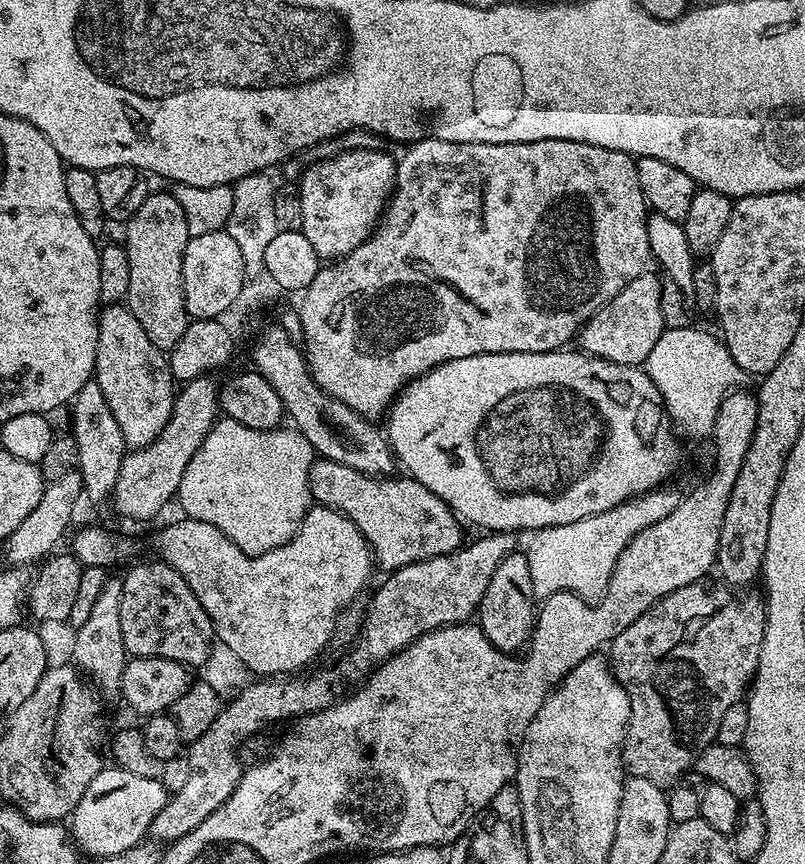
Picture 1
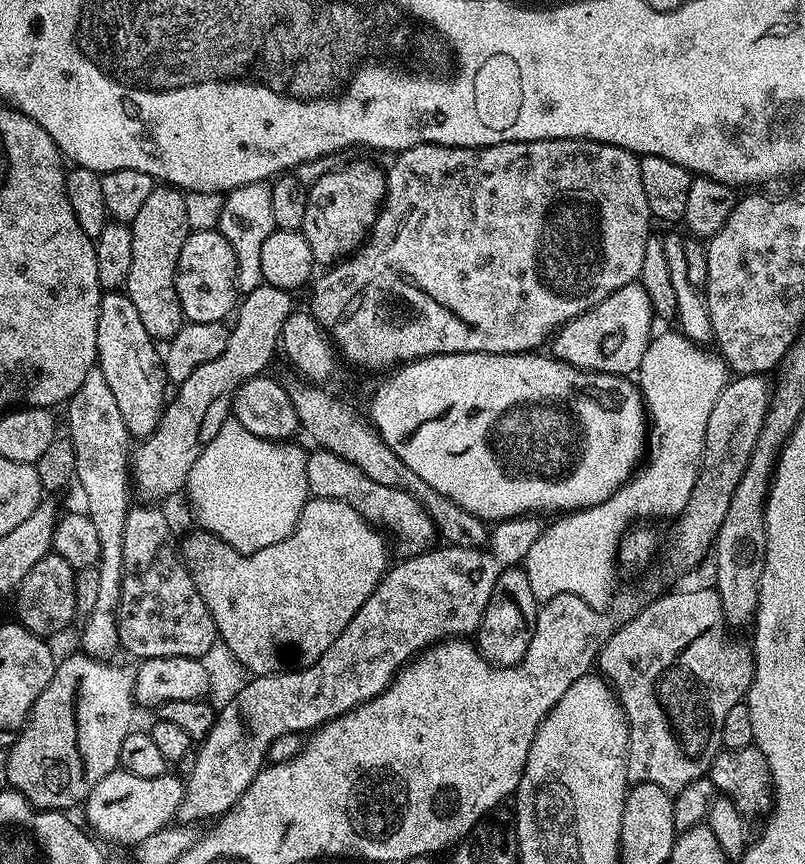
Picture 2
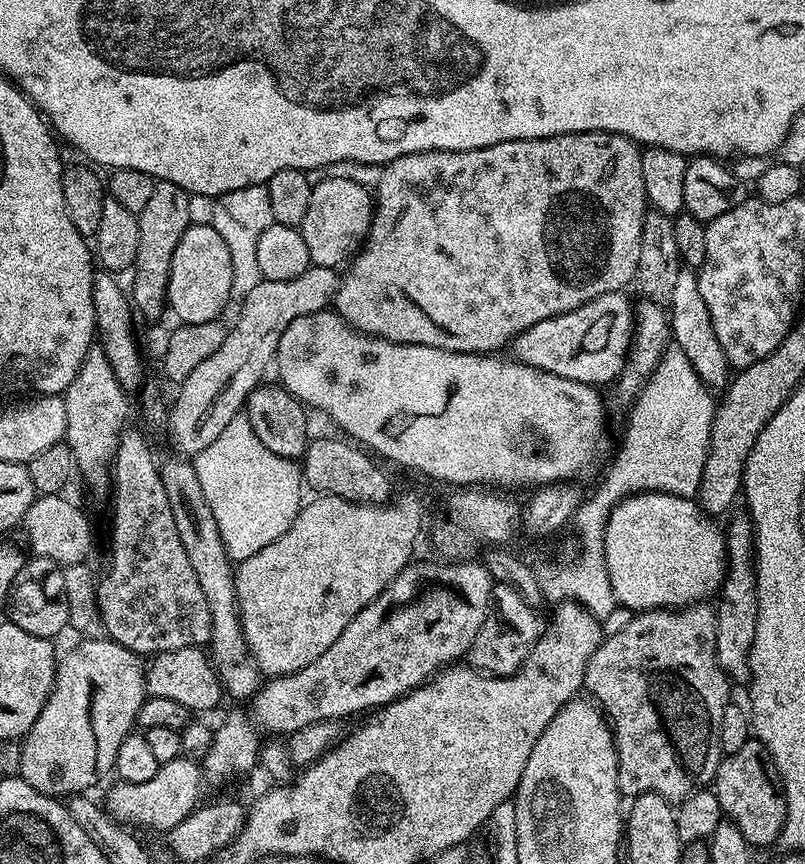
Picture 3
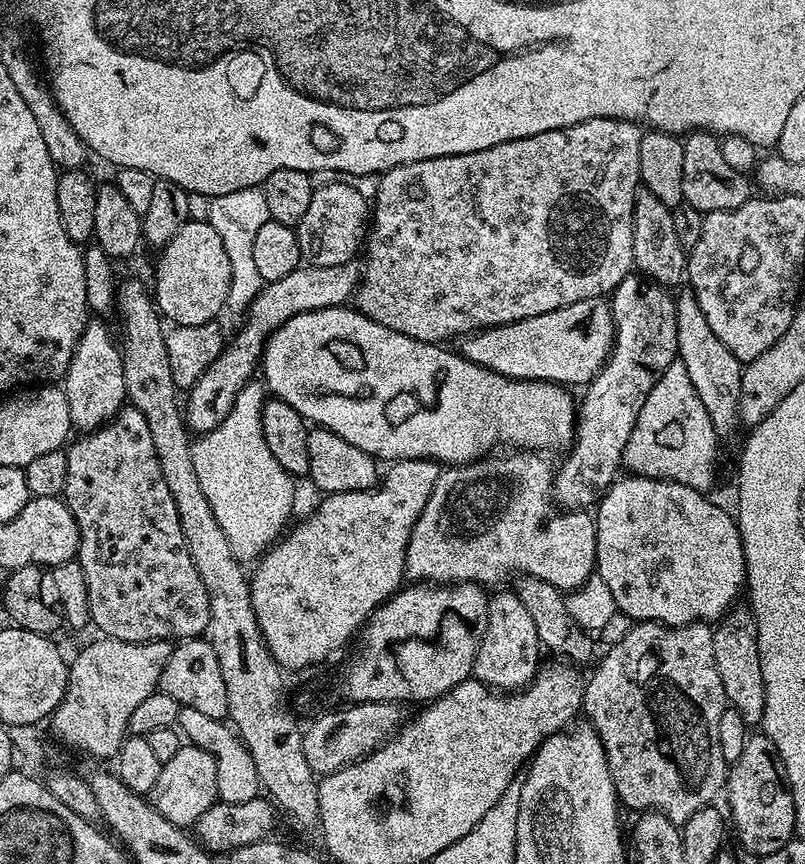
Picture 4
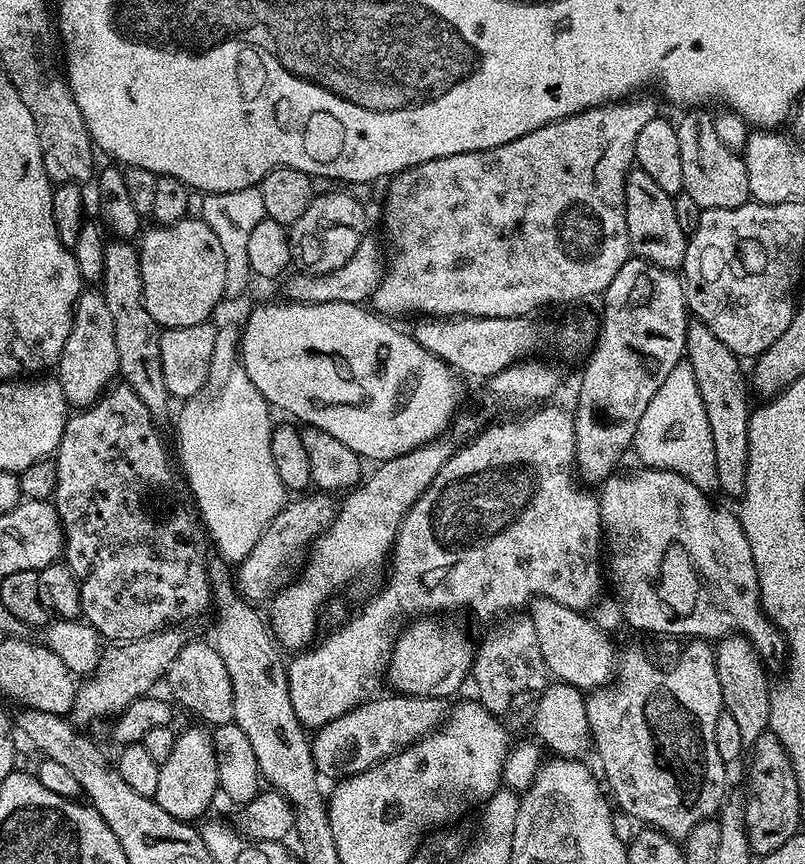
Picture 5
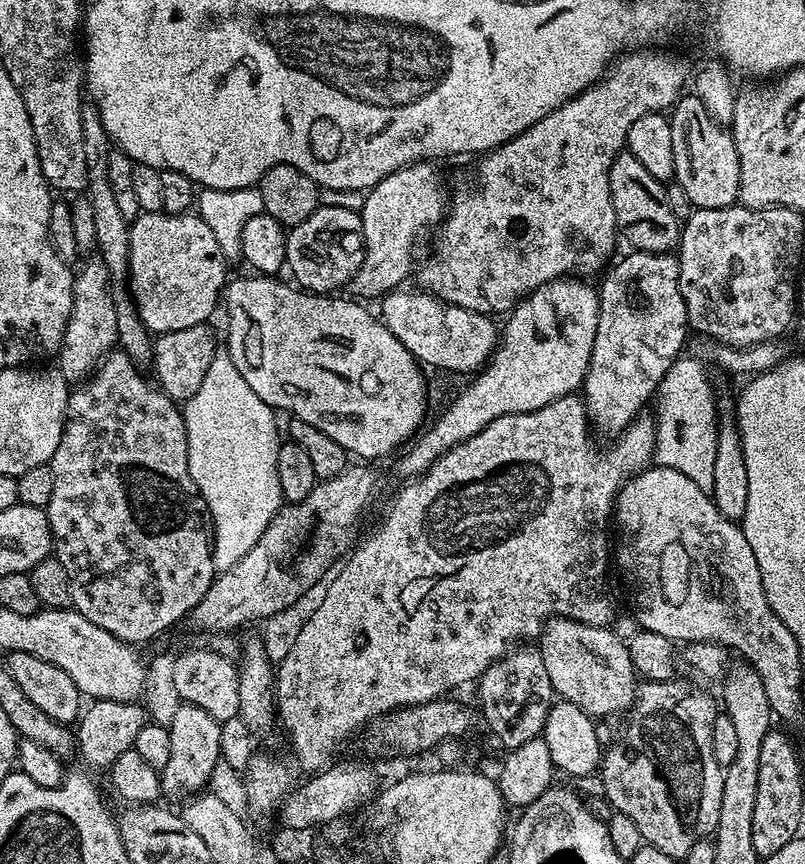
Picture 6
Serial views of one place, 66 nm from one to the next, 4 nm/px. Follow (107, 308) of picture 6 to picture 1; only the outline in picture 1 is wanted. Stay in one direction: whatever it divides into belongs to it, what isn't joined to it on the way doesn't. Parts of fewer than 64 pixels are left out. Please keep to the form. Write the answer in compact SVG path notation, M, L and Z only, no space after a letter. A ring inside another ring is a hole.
M89 382L86 386L82 386L82 390L78 390L75 400L70 405L70 411L72 411L70 435L78 442L78 462L80 463L78 471L84 482L84 496L87 499L107 501L114 490L114 482L118 482L118 470L122 470L122 458L126 451L122 430L118 430L118 421L114 418L110 405L106 402L102 390L94 382ZM109 575L106 586L102 588L102 594L98 596L98 602L94 602L94 607L90 610L90 618L86 618L86 622L82 622L82 626L75 629L76 637L72 640L72 657L70 657L71 663L105 697L106 695L115 697L119 693L120 679L126 663L126 653L122 642L122 586L124 581L119 575L115 575Z

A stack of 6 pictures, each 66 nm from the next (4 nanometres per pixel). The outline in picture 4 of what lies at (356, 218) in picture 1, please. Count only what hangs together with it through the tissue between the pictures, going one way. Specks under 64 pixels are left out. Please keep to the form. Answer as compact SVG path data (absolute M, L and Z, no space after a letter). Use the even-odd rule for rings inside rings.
M344 183L348 184L324 184L321 188L319 185L313 191L306 214L302 214L302 222L295 227L305 265L314 268L342 266L355 261L365 243L370 228L369 201L368 204L364 201L363 194L352 185L355 183Z

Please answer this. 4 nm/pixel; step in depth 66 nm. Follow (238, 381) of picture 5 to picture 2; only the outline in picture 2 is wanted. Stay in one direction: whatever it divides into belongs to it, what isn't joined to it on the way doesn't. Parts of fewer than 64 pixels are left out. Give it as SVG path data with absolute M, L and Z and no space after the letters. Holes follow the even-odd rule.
M225 426L218 430L214 442L206 446L202 454L198 454L196 467L190 470L186 493L192 499L200 520L222 542L226 542L234 550L242 553L257 548L274 546L276 540L286 538L292 532L293 524L298 522L300 510L308 503L310 493L306 482L306 462L308 452L296 445L296 442L279 440L263 440L252 436L250 430L239 426Z

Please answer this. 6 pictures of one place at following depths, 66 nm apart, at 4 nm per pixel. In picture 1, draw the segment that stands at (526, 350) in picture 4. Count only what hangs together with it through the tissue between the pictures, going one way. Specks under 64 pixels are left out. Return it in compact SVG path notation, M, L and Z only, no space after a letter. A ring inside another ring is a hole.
M649 270L634 278L614 299L602 306L584 323L578 333L578 344L590 356L597 356L619 364L643 365L648 359L654 342L665 330L662 322L662 280L655 271Z

